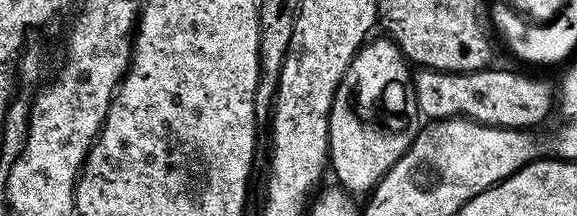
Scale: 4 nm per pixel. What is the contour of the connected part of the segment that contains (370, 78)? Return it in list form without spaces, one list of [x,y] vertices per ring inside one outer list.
[[[372,37],[365,42],[364,46],[357,51],[356,56],[350,61],[350,65],[346,69],[346,73],[342,77],[342,81],[336,90],[336,96],[332,102],[332,108],[328,114],[328,158],[330,160],[330,171],[336,174],[335,182],[343,187],[345,191],[351,193],[356,197],[364,197],[371,192],[372,188],[380,182],[380,178],[391,169],[391,167],[401,159],[406,153],[406,149],[410,149],[410,145],[416,140],[416,134],[420,132],[422,126],[422,116],[420,107],[416,103],[416,89],[410,82],[410,64],[404,55],[401,53],[400,48],[392,42],[391,38],[383,37],[384,39],[376,39]]]

